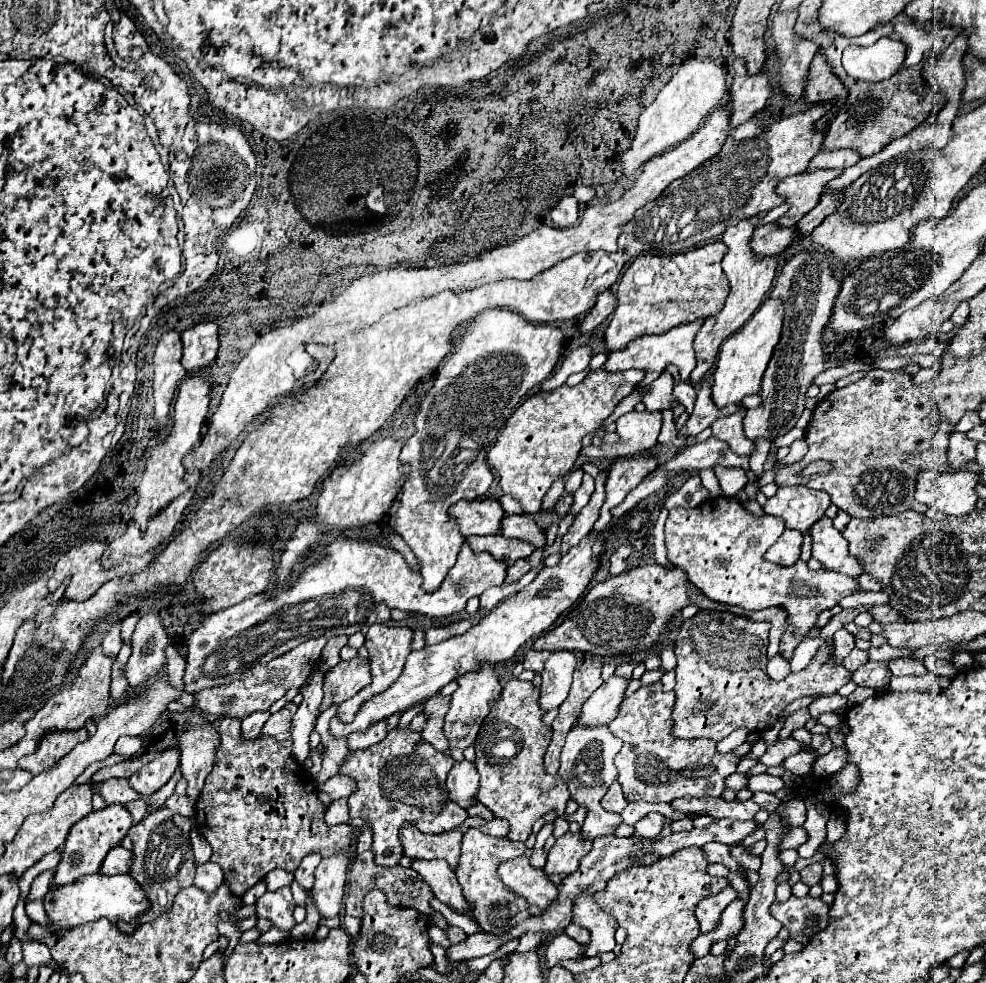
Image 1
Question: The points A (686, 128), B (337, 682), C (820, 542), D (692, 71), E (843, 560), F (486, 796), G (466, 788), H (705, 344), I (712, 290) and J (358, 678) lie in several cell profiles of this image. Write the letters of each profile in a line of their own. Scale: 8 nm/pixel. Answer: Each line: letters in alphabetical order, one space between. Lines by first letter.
A D
B J
C E
F
G
H
I

